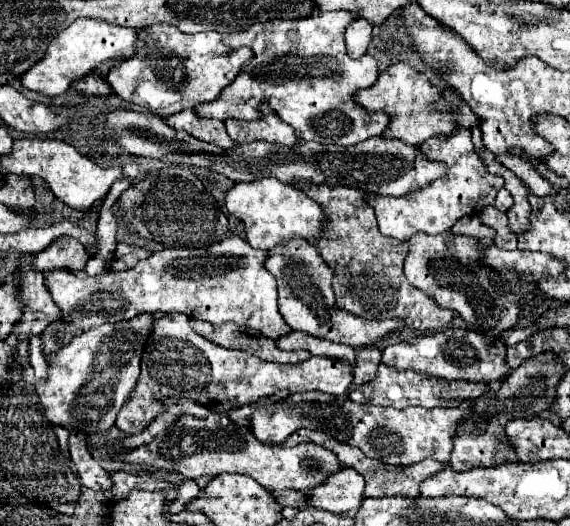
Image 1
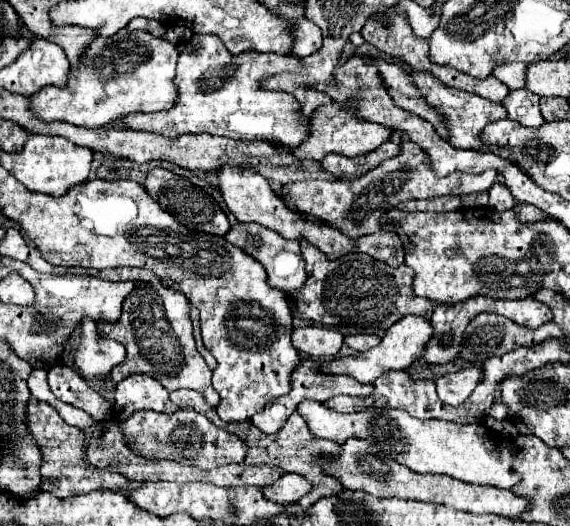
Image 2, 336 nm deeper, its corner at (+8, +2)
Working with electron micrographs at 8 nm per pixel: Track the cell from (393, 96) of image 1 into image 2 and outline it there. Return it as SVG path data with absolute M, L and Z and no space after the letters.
M322 105L316 109L316 113L312 113L310 119L312 119L310 135L294 149L294 157L298 159L322 161L328 153L338 153L344 157L358 157L358 155L378 149L386 139L390 139L390 133L386 131L386 127L358 119L352 107L342 109L340 105Z

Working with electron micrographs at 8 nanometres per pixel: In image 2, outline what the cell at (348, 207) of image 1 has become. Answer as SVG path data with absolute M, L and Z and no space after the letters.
M310 243L302 245L302 257L306 261L306 283L302 289L290 295L292 315L298 319L314 321L320 325L356 325L386 331L404 315L430 315L434 307L432 301L412 295L412 269L408 265L388 267L374 259L364 261L364 265L342 265L340 259L328 261L322 251L316 251Z

